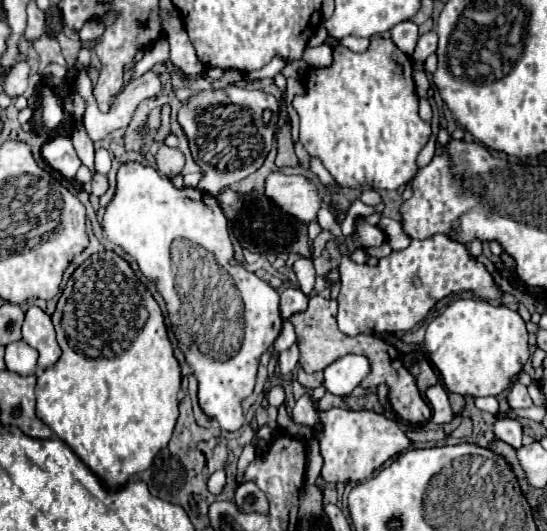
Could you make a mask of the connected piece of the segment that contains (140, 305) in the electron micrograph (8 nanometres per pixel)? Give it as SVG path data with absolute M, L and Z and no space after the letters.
M104 251L100 255L92 255L88 261L84 261L76 271L74 275L70 277L60 301L58 301L58 307L52 315L52 321L54 321L54 327L56 327L56 335L58 335L58 345L62 349L62 357L58 359L56 365L44 369L40 375L38 375L38 383L36 383L36 415L64 441L68 443L68 447L72 447L72 451L92 469L92 473L104 483L106 489L120 489L124 487L132 475L140 473L140 471L146 471L156 453L160 449L164 449L172 437L172 431L174 431L174 425L176 425L176 419L178 419L178 391L180 391L180 365L174 357L174 351L172 351L172 345L168 341L168 333L166 333L166 327L164 327L164 317L162 317L162 311L158 307L158 303L152 299L152 295L146 291L146 287L136 279L136 275L132 273L130 265L118 257L114 251Z

